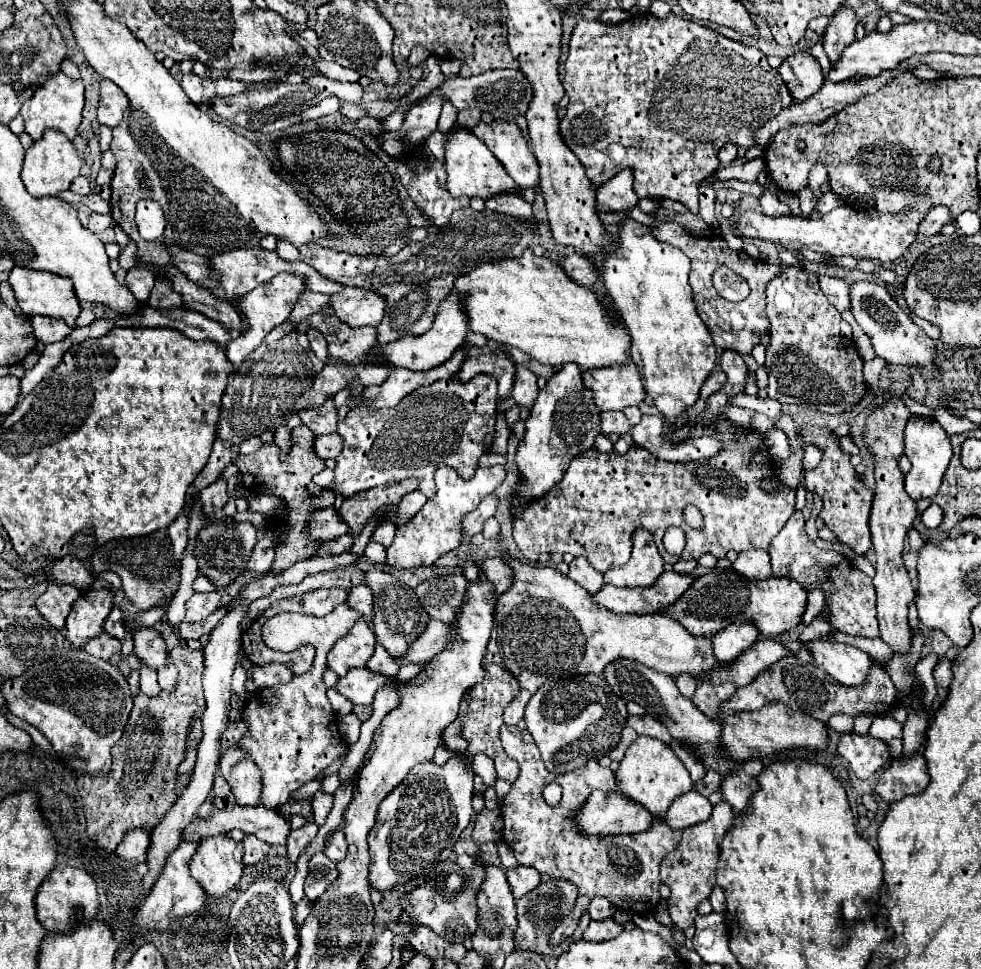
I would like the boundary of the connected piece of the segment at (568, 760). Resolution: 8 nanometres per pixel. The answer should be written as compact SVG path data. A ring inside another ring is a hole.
M579 675L561 681L543 683L529 699L525 707L527 731L533 735L541 757L549 771L565 773L583 767L583 763L599 761L609 755L621 739L621 731L627 723L629 711L623 699L619 699L603 675Z

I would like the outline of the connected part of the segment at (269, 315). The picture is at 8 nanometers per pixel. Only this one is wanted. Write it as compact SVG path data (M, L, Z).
M279 273L279 275L275 275L273 279L269 279L267 283L255 287L255 291L243 295L243 299L239 299L239 311L243 311L243 317L245 317L245 321L249 323L249 329L247 329L243 335L239 335L237 339L233 339L233 343L229 343L229 345L225 347L225 355L227 355L227 359L233 363L235 369L245 361L245 357L247 357L253 349L257 349L257 347L261 345L263 337L265 337L273 327L277 327L277 325L281 325L285 319L289 319L289 313L293 311L293 305L295 305L295 301L297 301L297 297L301 295L301 291L305 291L305 279L295 277L295 275L291 275L291 273Z

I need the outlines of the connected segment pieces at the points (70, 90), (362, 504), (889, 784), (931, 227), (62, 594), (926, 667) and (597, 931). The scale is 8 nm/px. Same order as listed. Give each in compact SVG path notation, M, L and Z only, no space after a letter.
M57 71L55 75L51 75L51 79L47 79L47 83L43 83L43 87L39 87L39 91L35 91L35 95L27 103L23 103L21 117L25 119L25 131L33 137L33 141L37 141L45 129L63 131L73 141L77 127L81 123L81 109L83 109L81 79L71 79L63 71Z
M405 481L387 487L373 487L371 491L359 491L359 495L351 495L351 499L343 501L339 515L349 525L351 533L359 533L375 511L379 511L383 505L399 503L401 497L411 489L413 483Z
M921 745L913 755L891 761L875 785L875 795L885 803L895 803L907 795L919 795L929 785L923 749L925 747Z
M933 207L931 211L927 211L927 219L923 221L923 227L919 227L919 235L917 235L917 241L925 241L929 237L933 237L935 233L941 231L941 227L945 223L949 223L951 217L949 217L949 211L945 207Z
M49 583L47 591L37 597L35 605L39 613L59 631L65 629L65 619L71 611L71 603L79 597L79 589L61 583Z
M929 655L927 659L919 659L917 665L915 665L915 671L919 675L919 681L923 685L923 703L927 707L931 707L935 695L937 695L937 689L935 689L935 679L933 679L933 669L935 665L939 663L939 657L937 655Z
M603 919L603 921L591 921L589 927L583 933L583 939L587 941L607 941L613 939L623 931L623 925L615 919Z

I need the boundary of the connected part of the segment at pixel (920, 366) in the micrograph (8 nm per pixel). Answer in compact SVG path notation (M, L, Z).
M869 281L853 283L851 285L851 313L857 319L857 323L861 325L861 329L865 331L865 335L871 339L875 353L879 357L883 357L887 363L907 365L925 377L931 377L937 381L941 379L943 371L935 365L935 359L939 355L935 341L919 325L913 323L913 319L885 291L883 285L869 283Z

